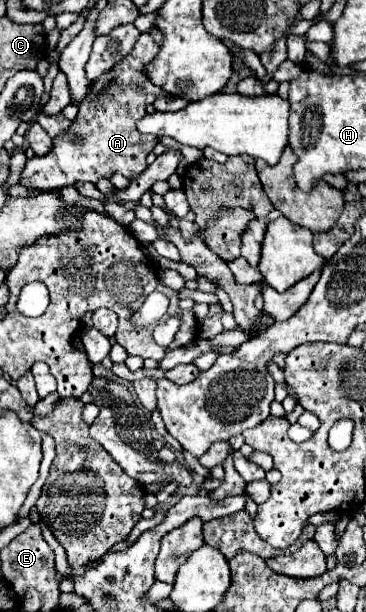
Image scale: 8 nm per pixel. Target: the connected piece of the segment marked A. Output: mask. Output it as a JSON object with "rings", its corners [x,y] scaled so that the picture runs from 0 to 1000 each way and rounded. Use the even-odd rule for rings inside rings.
{"rings":[[[385,54],[363,83],[249,139],[238,168],[216,172],[216,188],[189,217],[172,217],[145,230],[150,240],[139,253],[90,257],[68,266],[52,302],[74,306],[79,312],[134,315],[205,299],[260,299],[265,292],[298,289],[309,283],[331,283],[347,292],[380,286],[380,279],[402,273],[396,257],[434,230],[423,221],[391,221],[369,214],[369,201],[396,188],[402,172],[413,172],[429,158],[456,158],[445,145],[407,136],[402,123],[391,123],[391,109],[429,90],[429,83],[434,74],[423,64],[407,54]],[[205,224],[221,230],[205,234]]]}

